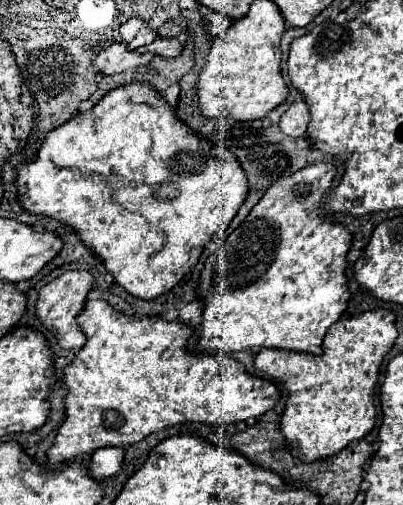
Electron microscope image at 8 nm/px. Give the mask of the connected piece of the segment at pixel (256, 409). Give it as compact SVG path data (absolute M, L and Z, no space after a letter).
M93 300L93 302L87 302L87 306L83 308L83 312L77 316L77 324L83 330L83 334L87 336L87 344L77 352L75 360L63 370L63 382L67 384L67 394L65 394L65 400L63 400L65 402L65 422L61 424L61 428L59 428L59 432L55 436L53 446L47 450L47 460L51 464L59 464L63 460L95 452L97 448L103 448L103 446L125 448L125 446L131 446L135 442L141 442L143 438L147 438L149 434L153 434L153 432L157 432L161 428L169 428L169 426L175 426L175 424L185 424L185 422L203 422L203 424L241 422L241 420L265 414L279 400L279 390L277 390L277 386L273 382L263 380L263 378L255 378L255 376L247 374L245 368L243 368L243 364L237 362L233 356L229 356L229 354L189 354L185 350L185 344L187 344L187 338L191 336L193 330L189 326L181 324L179 320L173 320L173 322L167 322L167 320L161 320L161 318L135 320L135 318L127 318L127 316L115 312L105 300Z

